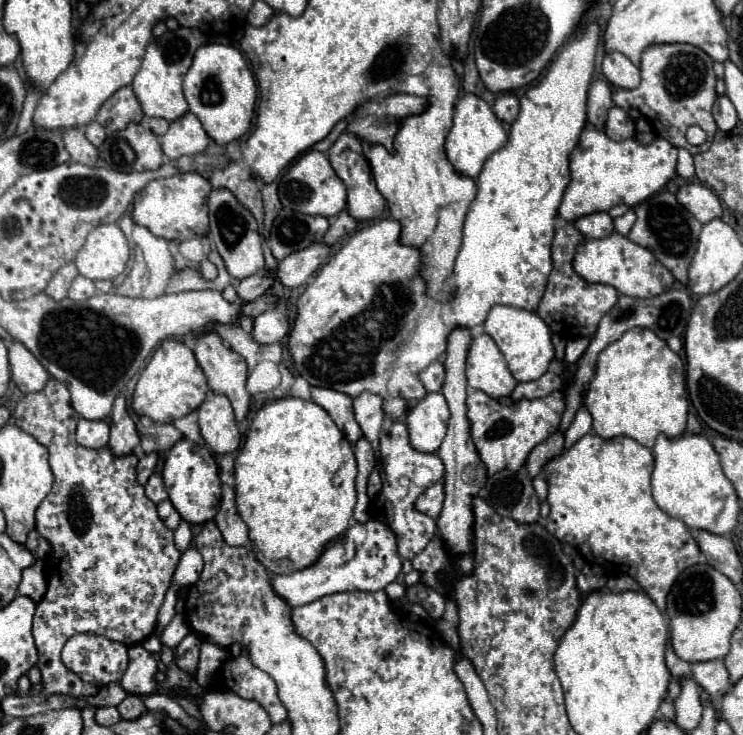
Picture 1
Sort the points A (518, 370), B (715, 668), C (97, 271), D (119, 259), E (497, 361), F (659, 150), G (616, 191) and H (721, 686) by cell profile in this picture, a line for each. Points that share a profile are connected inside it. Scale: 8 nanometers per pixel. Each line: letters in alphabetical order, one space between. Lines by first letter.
A
B H
C D
E
F G

